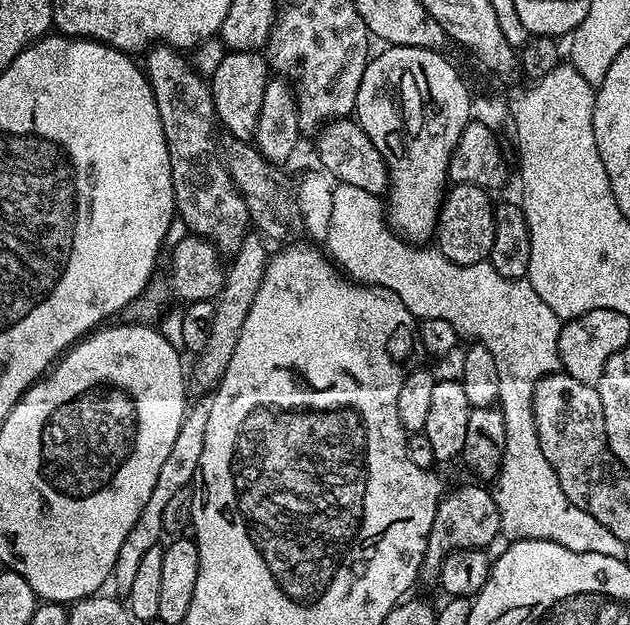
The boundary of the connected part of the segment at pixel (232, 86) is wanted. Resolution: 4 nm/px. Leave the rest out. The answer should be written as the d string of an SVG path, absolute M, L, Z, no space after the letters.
M228 51L227 56L221 58L217 70L213 70L213 74L209 77L209 83L215 107L215 119L226 135L236 136L238 140L254 141L257 118L261 118L261 101L265 98L268 79L269 65L262 51Z

